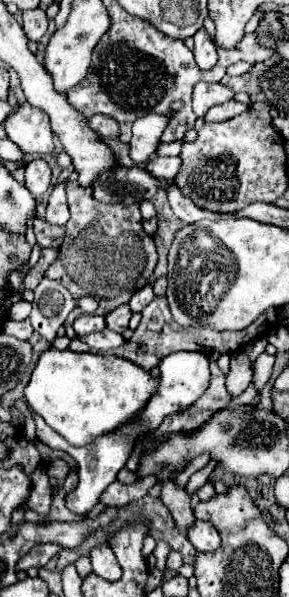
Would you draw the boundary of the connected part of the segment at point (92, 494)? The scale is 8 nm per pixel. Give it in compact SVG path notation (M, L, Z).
M177 352L177 354L169 354L167 358L161 360L159 370L161 372L159 372L157 392L149 398L149 402L145 404L145 408L131 422L123 424L121 428L117 428L113 432L107 432L103 436L97 436L93 440L93 444L87 444L87 446L71 446L63 436L59 436L53 428L49 428L41 416L33 414L35 424L37 424L37 438L43 444L47 444L49 448L67 452L79 464L79 486L73 492L69 492L67 498L65 498L67 500L67 508L71 512L75 512L75 514L87 514L99 502L101 492L117 478L117 472L125 466L129 454L133 452L133 446L143 436L147 436L149 432L153 432L163 422L165 416L187 410L207 390L209 362L207 362L207 356L203 352Z

